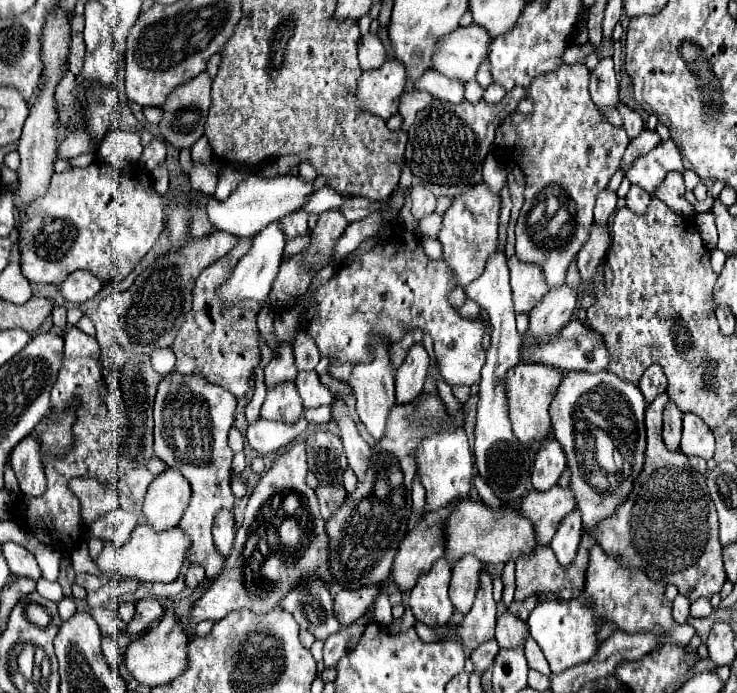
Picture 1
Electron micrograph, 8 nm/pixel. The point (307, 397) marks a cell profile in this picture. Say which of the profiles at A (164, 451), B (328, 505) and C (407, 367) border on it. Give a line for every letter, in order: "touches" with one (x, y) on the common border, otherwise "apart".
A: apart
B: apart
C: apart

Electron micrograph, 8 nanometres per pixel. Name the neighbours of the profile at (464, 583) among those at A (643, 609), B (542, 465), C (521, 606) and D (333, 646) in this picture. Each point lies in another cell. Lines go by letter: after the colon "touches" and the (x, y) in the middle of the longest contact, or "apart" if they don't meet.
A: apart
B: apart
C: apart
D: apart

